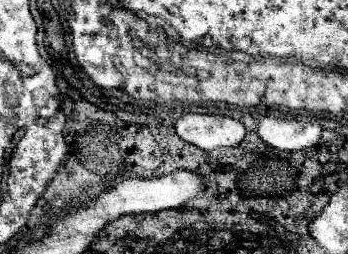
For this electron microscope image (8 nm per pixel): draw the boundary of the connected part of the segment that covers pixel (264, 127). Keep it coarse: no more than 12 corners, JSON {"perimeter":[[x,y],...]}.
{"perimeter":[[261,117],[257,135],[281,151],[317,145],[311,121]]}

